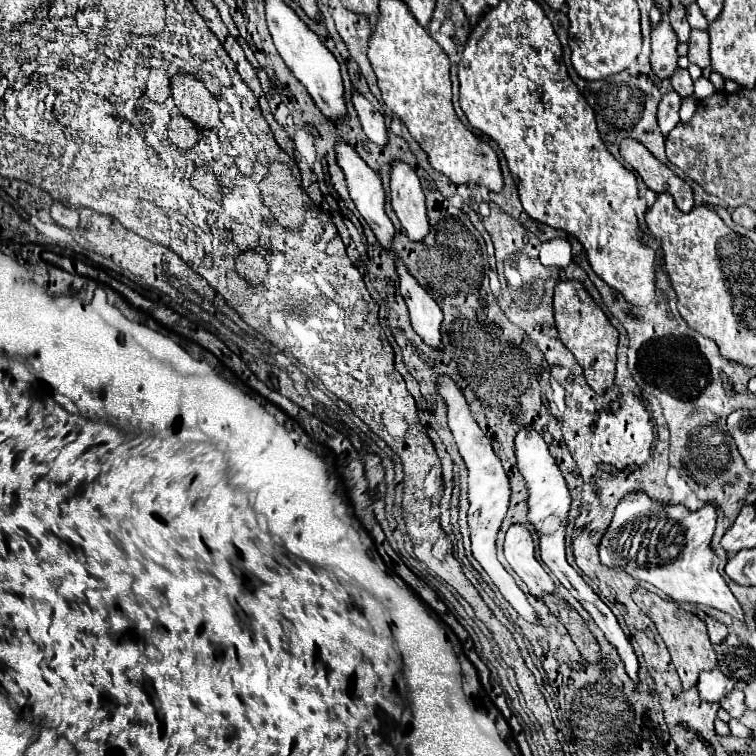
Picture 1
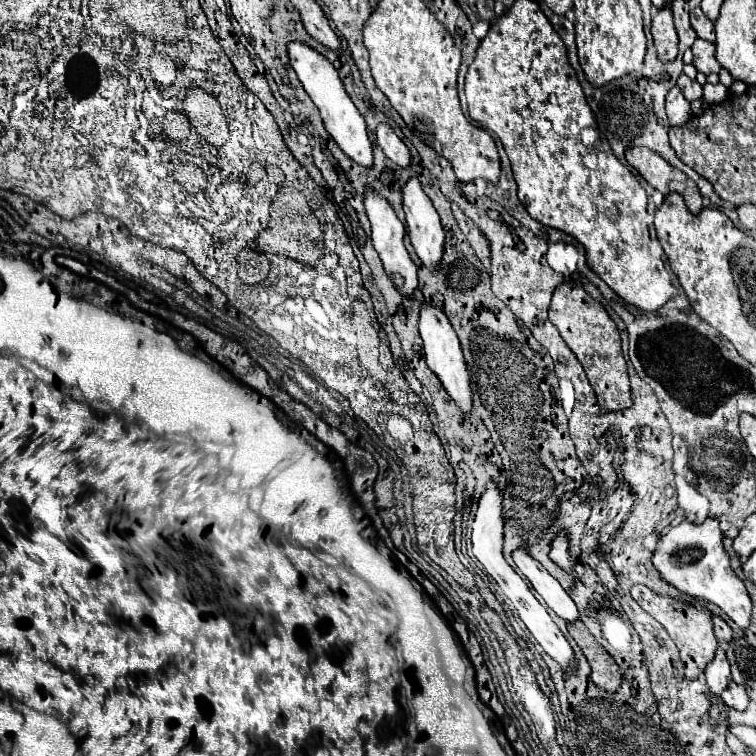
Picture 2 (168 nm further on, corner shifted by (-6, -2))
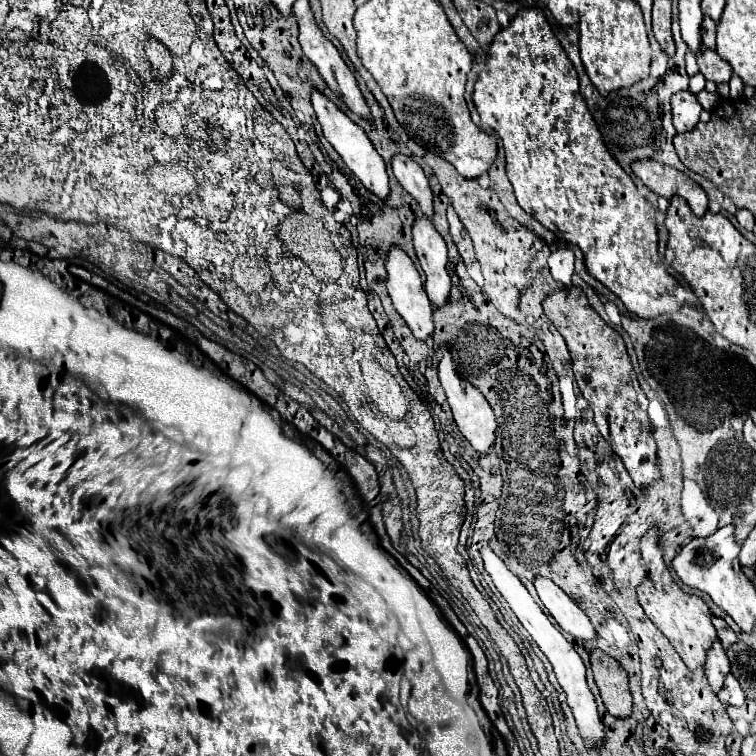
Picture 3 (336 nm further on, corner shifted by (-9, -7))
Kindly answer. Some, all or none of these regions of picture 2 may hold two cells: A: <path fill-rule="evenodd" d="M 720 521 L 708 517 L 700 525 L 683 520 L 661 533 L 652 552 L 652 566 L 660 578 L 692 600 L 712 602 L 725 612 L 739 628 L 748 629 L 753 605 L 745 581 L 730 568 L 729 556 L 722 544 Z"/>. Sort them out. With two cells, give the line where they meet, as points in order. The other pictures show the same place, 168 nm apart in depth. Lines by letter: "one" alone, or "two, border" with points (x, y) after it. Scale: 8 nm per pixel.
A: one

